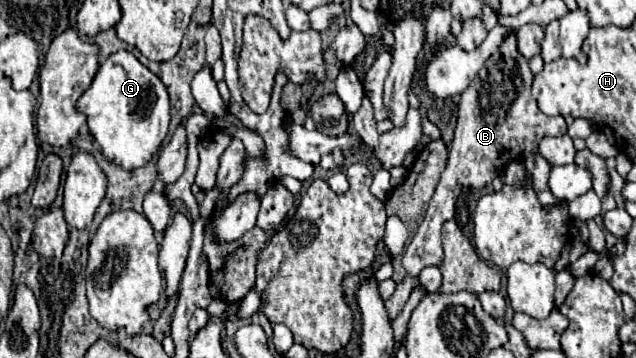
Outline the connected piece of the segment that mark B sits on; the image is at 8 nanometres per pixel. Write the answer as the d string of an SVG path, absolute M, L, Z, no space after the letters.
M515 33L503 41L503 47L499 47L497 55L493 55L487 65L487 75L475 77L473 83L461 93L455 139L449 149L447 167L441 175L439 187L429 203L423 223L403 251L403 267L407 275L397 285L395 293L385 301L391 319L403 311L411 291L419 285L419 273L425 267L439 267L443 263L441 225L455 217L455 199L459 197L461 187L467 185L483 189L485 185L491 185L493 177L499 175L511 161L523 161L527 155L535 155L539 139L543 139L543 135L567 133L565 119L561 115L551 117L541 113L535 99L531 97L533 73L527 59L523 59L523 55L517 51Z

